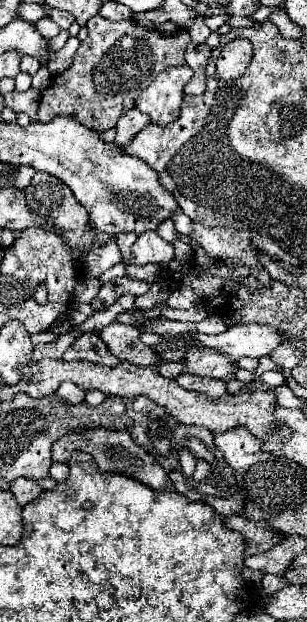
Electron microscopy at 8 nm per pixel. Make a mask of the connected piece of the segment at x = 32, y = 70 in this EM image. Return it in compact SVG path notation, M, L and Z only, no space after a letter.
M23 55L20 63L20 70L22 72L27 73L30 76L33 76L36 74L39 68L40 63L39 61L37 61L37 59L28 55Z

